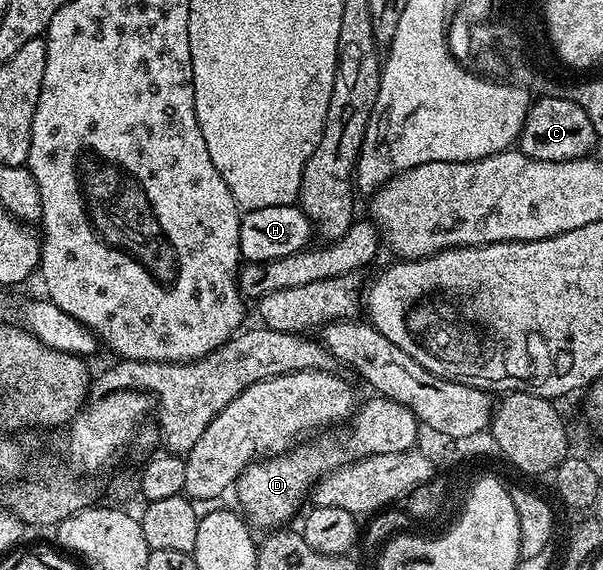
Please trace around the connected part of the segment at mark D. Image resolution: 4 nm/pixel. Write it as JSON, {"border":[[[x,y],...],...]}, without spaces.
{"border":[[[372,396],[363,406],[364,403],[353,413],[350,419],[352,426],[345,432],[341,442],[336,438],[316,436],[301,441],[283,454],[265,456],[254,461],[242,471],[236,480],[234,495],[240,501],[239,509],[243,517],[253,527],[280,528],[291,523],[288,521],[295,516],[300,501],[303,498],[305,501],[306,492],[311,491],[321,476],[336,469],[341,463],[364,458],[368,454],[406,452],[417,445],[416,437],[422,431],[422,426],[410,408],[379,396]]]}

